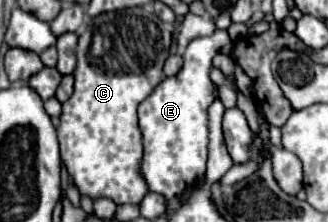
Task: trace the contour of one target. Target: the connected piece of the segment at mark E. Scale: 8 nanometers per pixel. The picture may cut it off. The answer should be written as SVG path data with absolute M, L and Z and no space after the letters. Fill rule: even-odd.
M215 30L207 38L195 38L185 54L183 68L175 78L165 78L153 92L139 104L139 128L143 132L143 166L141 172L149 184L149 190L165 196L169 202L185 186L193 186L203 180L207 164L207 110L213 102L213 82L209 70L213 68L213 56L231 42L225 30Z

